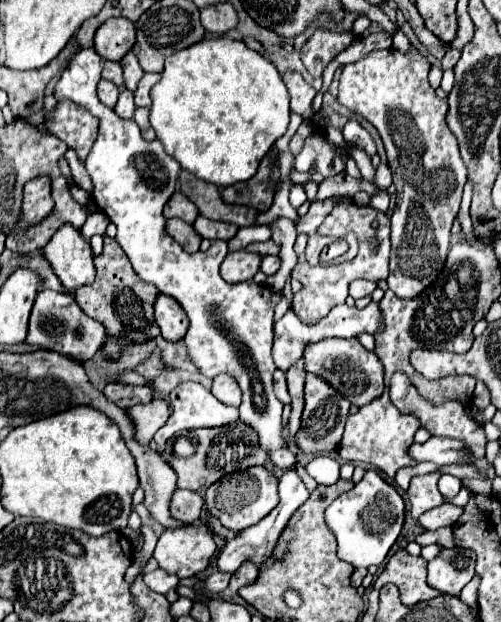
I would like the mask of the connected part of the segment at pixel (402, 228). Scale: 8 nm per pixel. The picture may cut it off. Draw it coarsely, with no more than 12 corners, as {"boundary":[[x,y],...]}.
{"boundary":[[418,50],[342,68],[394,174],[388,286],[442,274],[468,176]]}

